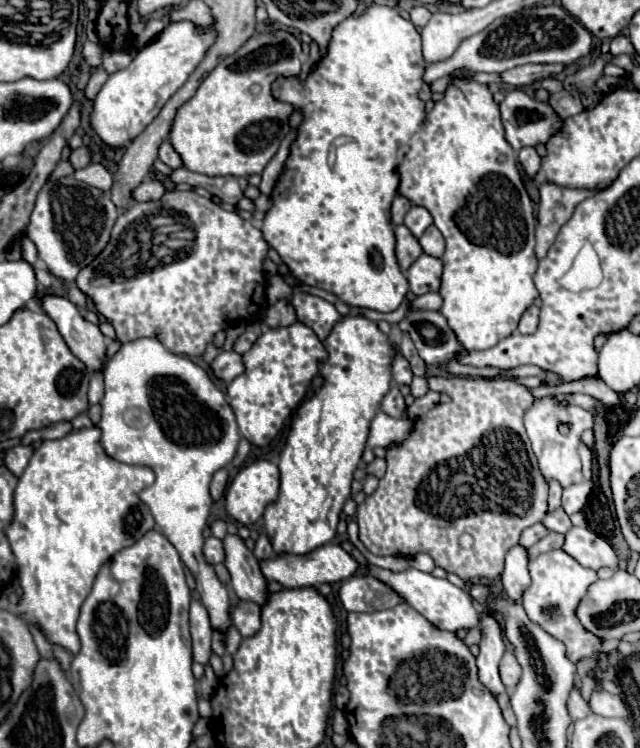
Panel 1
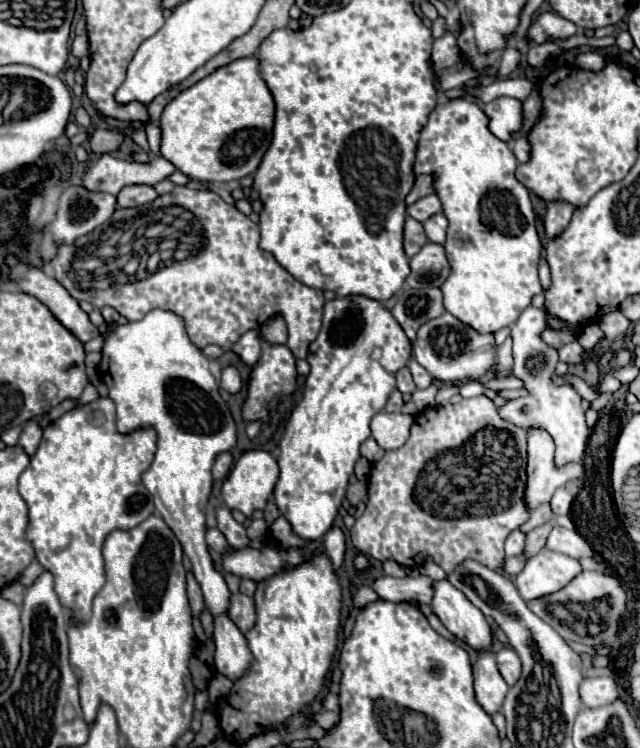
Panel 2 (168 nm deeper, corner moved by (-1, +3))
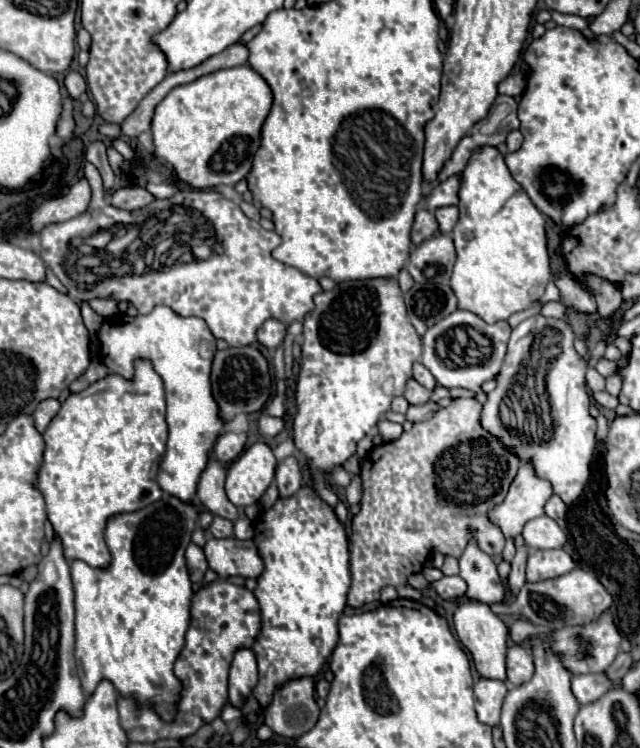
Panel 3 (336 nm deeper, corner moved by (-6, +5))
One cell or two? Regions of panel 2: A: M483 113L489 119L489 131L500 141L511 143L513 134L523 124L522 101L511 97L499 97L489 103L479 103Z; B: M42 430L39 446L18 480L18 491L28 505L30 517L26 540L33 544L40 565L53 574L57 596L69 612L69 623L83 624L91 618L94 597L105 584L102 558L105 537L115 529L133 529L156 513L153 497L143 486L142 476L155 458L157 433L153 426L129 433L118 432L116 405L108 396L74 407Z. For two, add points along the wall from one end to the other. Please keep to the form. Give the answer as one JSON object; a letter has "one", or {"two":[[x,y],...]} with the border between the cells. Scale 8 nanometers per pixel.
{"A":"one","B":"one"}

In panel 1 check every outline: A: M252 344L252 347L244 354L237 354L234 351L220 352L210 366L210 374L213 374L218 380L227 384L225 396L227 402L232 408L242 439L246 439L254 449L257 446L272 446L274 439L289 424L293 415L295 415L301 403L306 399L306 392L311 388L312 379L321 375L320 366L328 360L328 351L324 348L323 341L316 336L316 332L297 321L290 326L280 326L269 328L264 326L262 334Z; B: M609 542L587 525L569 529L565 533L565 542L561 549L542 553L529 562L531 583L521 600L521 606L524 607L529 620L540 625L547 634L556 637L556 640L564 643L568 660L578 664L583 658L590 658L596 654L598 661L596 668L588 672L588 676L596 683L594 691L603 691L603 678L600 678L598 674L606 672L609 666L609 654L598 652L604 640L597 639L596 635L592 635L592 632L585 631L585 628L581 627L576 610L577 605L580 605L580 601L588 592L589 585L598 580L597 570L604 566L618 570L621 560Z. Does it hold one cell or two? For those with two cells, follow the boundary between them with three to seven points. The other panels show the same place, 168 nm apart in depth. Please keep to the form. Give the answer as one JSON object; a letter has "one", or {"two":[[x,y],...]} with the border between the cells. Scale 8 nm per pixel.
{"A":{"two":[[241,354],[243,371],[227,384]]},"B":{"two":[[560,549],[563,549],[585,567],[595,571]]}}

